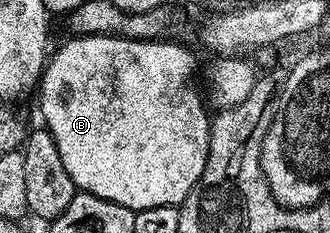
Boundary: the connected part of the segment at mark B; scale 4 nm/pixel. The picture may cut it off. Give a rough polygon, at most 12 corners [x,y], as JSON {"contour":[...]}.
{"contour":[[69,38],[38,84],[81,192],[175,207],[210,149],[192,55]]}

